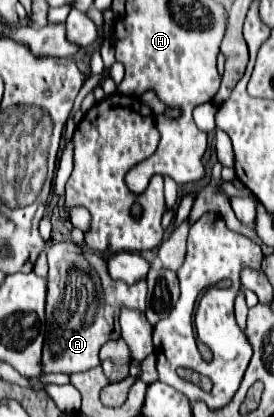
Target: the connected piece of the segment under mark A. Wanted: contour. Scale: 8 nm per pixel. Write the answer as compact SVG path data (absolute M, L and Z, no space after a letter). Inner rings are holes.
M64 241L64 243L54 243L48 247L48 265L50 265L50 271L48 271L48 297L46 297L46 339L44 339L44 355L42 355L42 375L48 375L48 373L84 373L84 371L90 371L92 367L98 367L100 365L100 359L98 359L98 353L100 353L100 347L110 341L110 339L118 339L120 337L120 331L114 329L114 319L118 317L120 313L120 307L126 305L126 307L132 307L132 309L140 309L144 311L146 309L146 281L138 281L134 285L128 285L124 281L116 281L116 289L112 287L112 281L108 277L108 287L102 285L102 279L100 279L100 287L102 287L102 295L96 295L96 271L94 267L90 267L90 263L86 261L84 257L84 251L80 251L80 247L76 247L72 241Z

